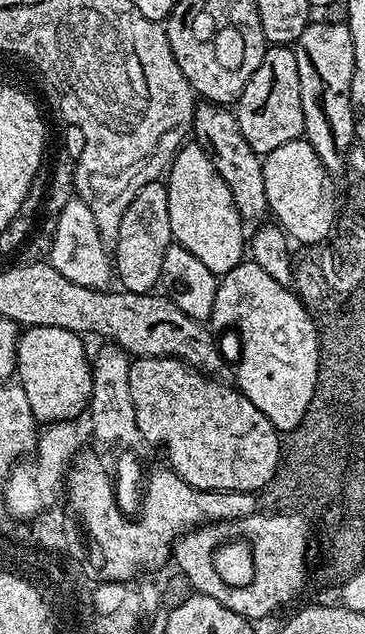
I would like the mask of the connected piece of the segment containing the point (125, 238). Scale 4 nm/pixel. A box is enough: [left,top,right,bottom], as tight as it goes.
[111,181,174,293]

